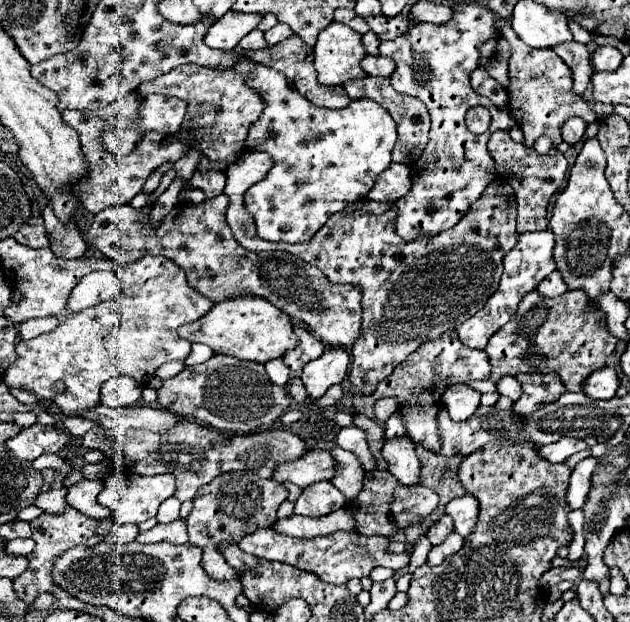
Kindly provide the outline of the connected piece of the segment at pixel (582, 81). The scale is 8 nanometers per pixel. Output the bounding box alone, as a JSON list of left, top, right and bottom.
[553,41,593,95]

